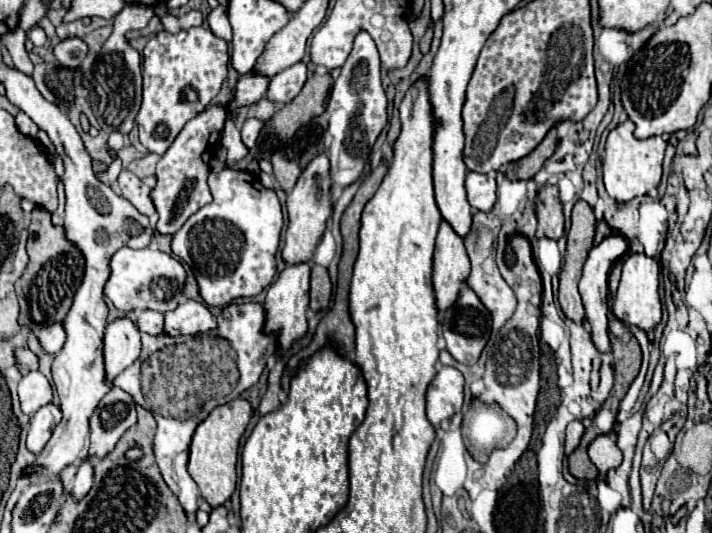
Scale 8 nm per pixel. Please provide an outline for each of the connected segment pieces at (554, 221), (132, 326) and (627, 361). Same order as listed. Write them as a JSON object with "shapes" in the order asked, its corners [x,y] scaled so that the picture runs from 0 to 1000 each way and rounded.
{"shapes":[[[[764,347],[753,366],[753,403],[756,403],[756,433],[753,445],[787,448],[792,441],[792,403],[789,381],[784,373],[781,347]]],[[[169,595],[149,610],[146,677],[154,715],[197,670],[197,647],[197,621],[185,598]]],[[[860,629],[860,662],[862,662],[865,719],[862,719],[862,730],[857,737],[857,767],[860,767],[860,775],[865,775],[868,756],[874,752],[885,719],[893,711],[893,704],[899,696],[902,662],[899,662],[899,647],[890,632],[885,632],[882,644],[876,644],[862,629]]]]}

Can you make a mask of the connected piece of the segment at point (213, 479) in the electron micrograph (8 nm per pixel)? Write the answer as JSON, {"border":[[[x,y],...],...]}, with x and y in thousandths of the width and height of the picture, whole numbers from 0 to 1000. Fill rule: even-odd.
{"border":[[[334,745],[317,760],[306,760],[298,775],[275,801],[270,831],[267,831],[267,857],[264,857],[264,887],[281,914],[281,929],[292,940],[295,951],[312,947],[331,917],[331,869],[334,869],[334,835],[337,820],[343,816],[346,797],[351,794],[354,764],[346,749]]]}

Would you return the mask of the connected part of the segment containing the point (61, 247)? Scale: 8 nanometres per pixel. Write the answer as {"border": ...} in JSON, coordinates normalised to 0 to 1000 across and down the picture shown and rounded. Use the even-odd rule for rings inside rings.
{"border":[[[48,388],[42,400],[42,422],[39,422],[39,501],[31,512],[31,520],[20,531],[22,553],[28,565],[28,610],[59,617],[65,610],[90,602],[93,587],[98,583],[104,550],[110,546],[110,535],[115,535],[118,520],[118,497],[121,486],[115,471],[93,448],[93,433],[87,422],[76,422],[70,411],[70,396],[59,388]]]}

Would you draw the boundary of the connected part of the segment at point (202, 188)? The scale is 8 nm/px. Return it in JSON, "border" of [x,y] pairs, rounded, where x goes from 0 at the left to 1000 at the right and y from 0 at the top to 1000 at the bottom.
{"border":[[[306,193],[284,212],[278,212],[270,227],[261,231],[256,250],[247,257],[242,276],[225,295],[219,310],[219,347],[211,362],[211,373],[222,396],[222,415],[216,433],[225,441],[244,441],[267,403],[272,403],[281,388],[298,377],[295,355],[289,343],[289,325],[295,325],[295,298],[301,280],[309,268],[309,253],[317,227],[317,197]]]}

